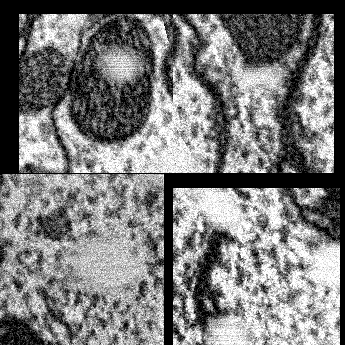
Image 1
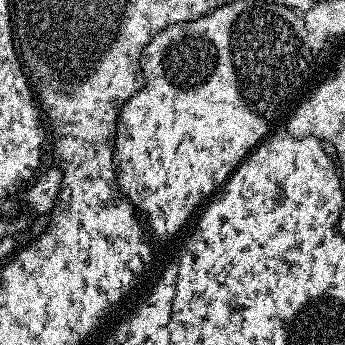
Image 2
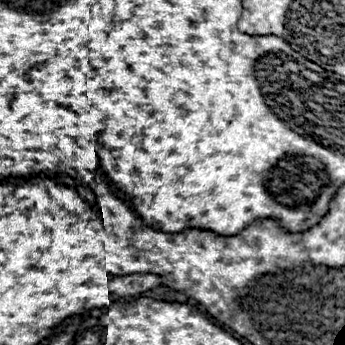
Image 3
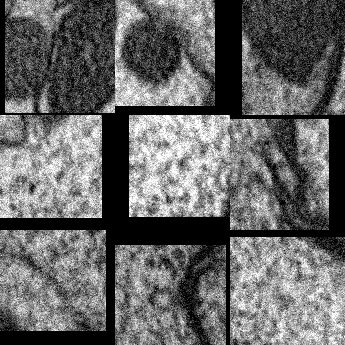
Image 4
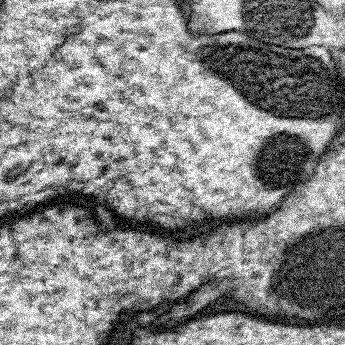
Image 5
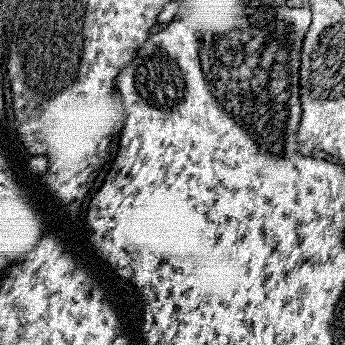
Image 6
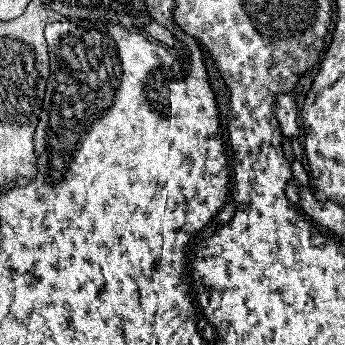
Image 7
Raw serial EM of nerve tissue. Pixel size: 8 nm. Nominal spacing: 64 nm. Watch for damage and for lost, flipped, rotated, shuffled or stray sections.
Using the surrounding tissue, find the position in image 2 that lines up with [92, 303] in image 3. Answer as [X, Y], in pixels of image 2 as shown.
[60, 221]

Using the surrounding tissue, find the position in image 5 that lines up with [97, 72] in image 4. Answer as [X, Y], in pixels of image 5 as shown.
[270, 90]

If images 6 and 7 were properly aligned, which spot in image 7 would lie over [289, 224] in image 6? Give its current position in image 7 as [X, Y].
[50, 244]

